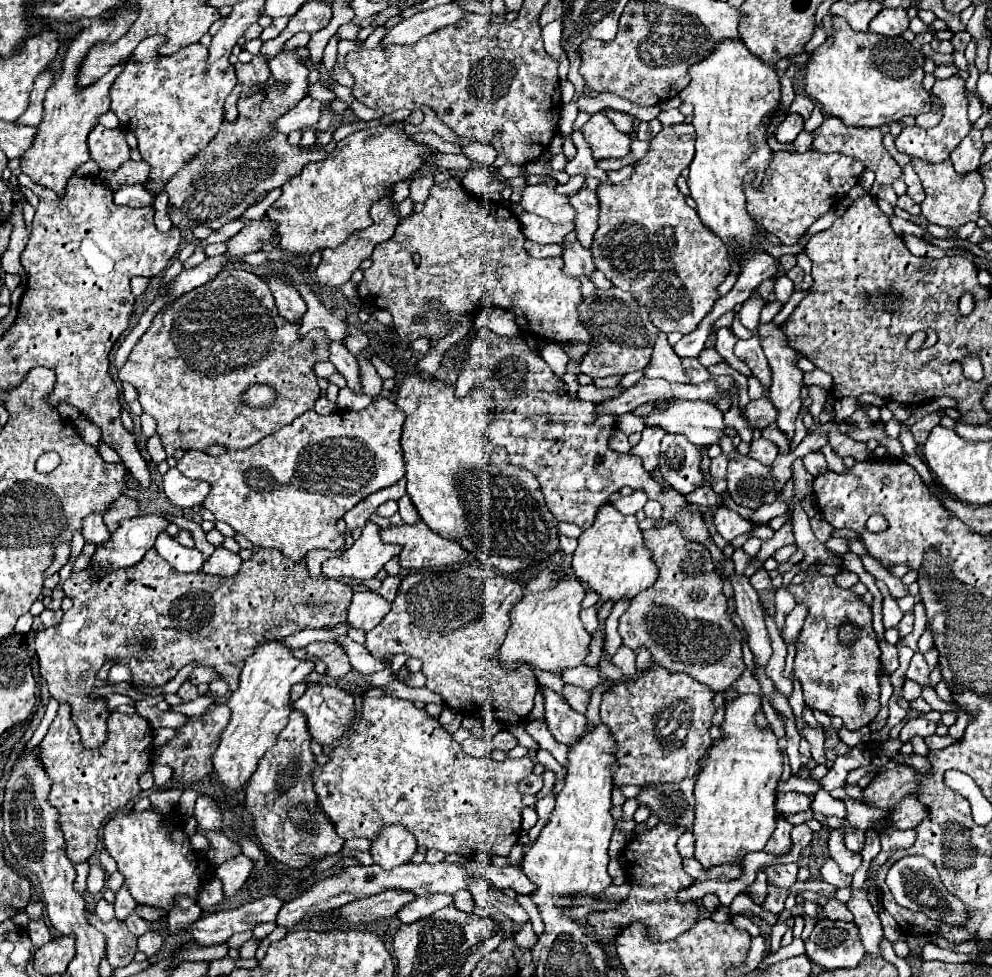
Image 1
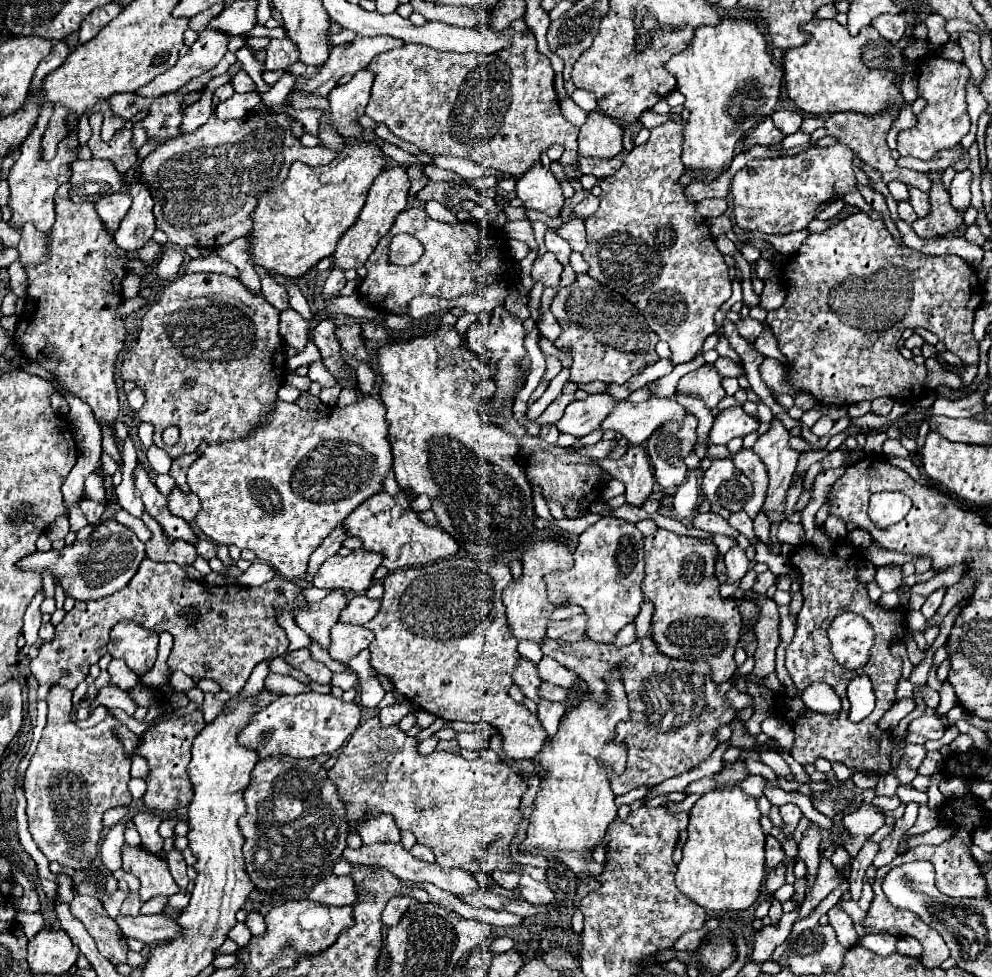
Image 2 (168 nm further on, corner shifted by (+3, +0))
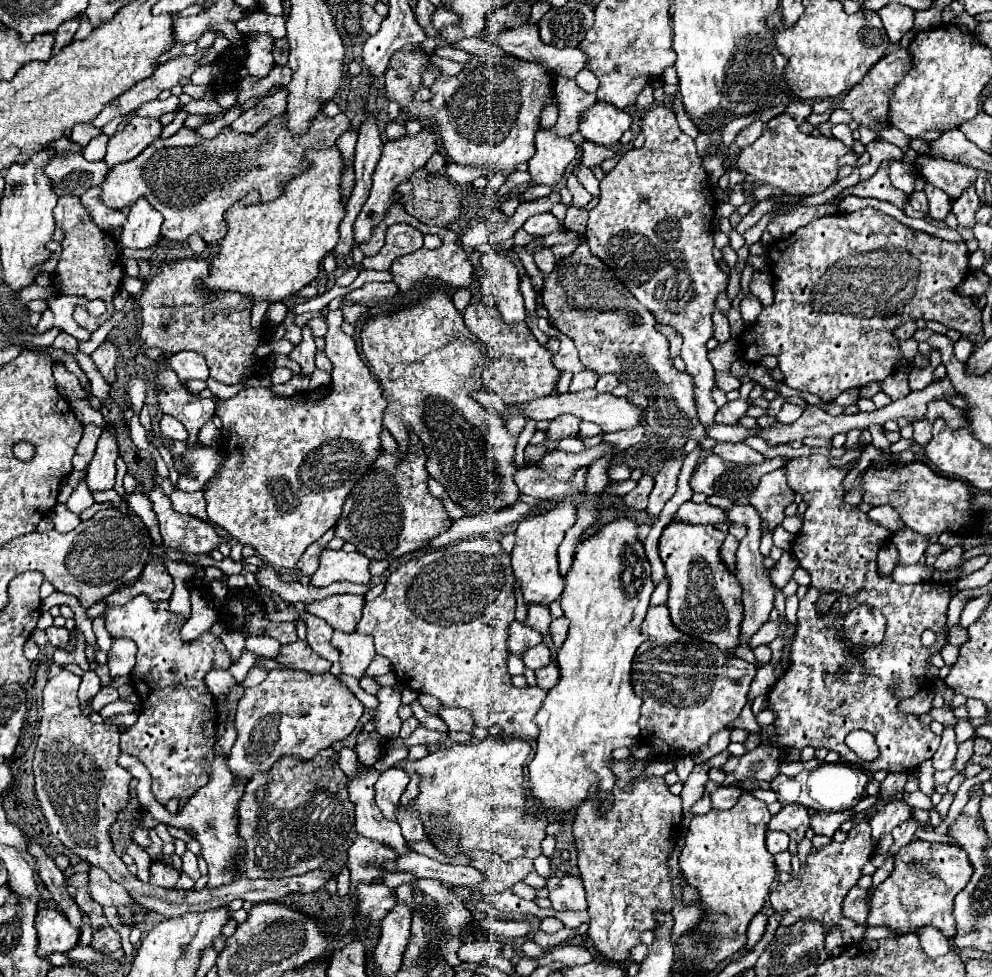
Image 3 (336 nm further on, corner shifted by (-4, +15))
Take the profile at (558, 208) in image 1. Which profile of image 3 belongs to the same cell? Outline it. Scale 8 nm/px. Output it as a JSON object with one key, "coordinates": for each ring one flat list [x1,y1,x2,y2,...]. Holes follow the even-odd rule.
{"coordinates":[[538,129,536,133,536,155,528,161,528,171,534,185,556,187,564,177,566,167,576,157,576,145,570,137,558,137,556,129]]}

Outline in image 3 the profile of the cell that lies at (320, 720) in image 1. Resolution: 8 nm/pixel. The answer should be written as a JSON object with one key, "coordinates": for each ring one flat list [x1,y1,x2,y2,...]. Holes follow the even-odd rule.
{"coordinates":[[272,669,260,685,246,689,244,699,238,703,238,739,232,747,228,767,238,783,252,779,256,773,268,773,280,757,310,761,320,749,328,749,334,741,346,739,362,713,364,705,332,673,306,675]]}

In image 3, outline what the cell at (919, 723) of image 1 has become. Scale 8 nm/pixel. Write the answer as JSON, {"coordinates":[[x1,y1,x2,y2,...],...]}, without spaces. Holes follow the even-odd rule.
{"coordinates":[[942,707,942,709,932,709,930,711,930,715,934,717,934,721,938,721,938,723,942,723,944,727,952,727,952,725,956,725,956,717,954,717,954,713,952,713,952,709,950,707]]}

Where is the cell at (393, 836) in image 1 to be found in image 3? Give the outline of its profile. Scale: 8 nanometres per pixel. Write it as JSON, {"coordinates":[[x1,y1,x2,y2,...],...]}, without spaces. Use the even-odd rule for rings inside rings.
{"coordinates":[[398,767,386,769,380,775,380,779,376,781,376,805,382,809,384,817,394,819,396,805,400,803,400,797,406,791,408,781,410,781,408,773]]}

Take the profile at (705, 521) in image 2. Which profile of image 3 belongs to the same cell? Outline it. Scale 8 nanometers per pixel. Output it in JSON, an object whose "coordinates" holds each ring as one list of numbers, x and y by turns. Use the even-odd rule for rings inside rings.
{"coordinates":[[692,501,684,503,684,505,676,511,674,519,680,521,680,523,690,523,690,525,706,525,706,523,714,525,714,523,718,523,718,521,726,521,722,509,712,507,712,505,708,505,708,503,696,505,696,503,692,503]]}

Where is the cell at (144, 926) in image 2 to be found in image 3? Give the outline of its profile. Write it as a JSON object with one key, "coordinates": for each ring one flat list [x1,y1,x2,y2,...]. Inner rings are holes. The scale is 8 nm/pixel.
{"coordinates":[[94,865,88,869,88,893,102,907,134,905,132,897,128,897,128,891,124,891,120,883,114,883,100,867,94,867]]}

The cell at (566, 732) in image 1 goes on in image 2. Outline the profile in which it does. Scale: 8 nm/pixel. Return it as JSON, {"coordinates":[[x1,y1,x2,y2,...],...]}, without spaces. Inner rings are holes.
{"coordinates":[[521,658,517,672,513,672,513,680,527,698,531,698,533,702,541,702,541,696,539,696,541,678,537,676,537,666,533,662,529,662,527,658]]}

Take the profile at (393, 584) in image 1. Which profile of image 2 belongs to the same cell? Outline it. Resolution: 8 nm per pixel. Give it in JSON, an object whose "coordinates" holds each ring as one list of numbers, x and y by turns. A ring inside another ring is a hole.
{"coordinates":[[357,594,349,600,347,608,341,612,339,620,341,622,355,622,355,624,365,624,369,618,373,618,381,608,379,598,369,598,365,594]]}

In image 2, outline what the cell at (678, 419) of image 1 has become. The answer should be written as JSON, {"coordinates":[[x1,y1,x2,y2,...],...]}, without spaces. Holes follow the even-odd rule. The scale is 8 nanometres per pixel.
{"coordinates":[[651,398,633,404,623,400,601,424,601,430,615,430,631,444,643,444,665,422,681,422,687,410,671,398]]}

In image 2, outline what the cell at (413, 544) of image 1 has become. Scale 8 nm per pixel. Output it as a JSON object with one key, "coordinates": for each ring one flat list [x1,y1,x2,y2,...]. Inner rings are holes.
{"coordinates":[[405,490,399,492,399,496,389,496,387,492,379,492,377,496,371,496,361,508,355,508,345,518,345,530,349,536,361,536,363,548,371,552,383,552,383,566,393,570,405,568,405,566,423,566,435,560,451,558,457,554,459,546,457,542,445,534,439,526,427,526,419,520,417,512,411,509,414,496,405,494]]}

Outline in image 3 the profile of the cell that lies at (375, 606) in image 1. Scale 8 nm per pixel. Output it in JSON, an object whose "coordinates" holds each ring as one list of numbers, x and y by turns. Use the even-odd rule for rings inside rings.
{"coordinates":[[334,633,332,635,332,647,340,651,340,667,342,675,352,675,356,679,362,679,368,665,376,657,374,641,368,635,362,633]]}

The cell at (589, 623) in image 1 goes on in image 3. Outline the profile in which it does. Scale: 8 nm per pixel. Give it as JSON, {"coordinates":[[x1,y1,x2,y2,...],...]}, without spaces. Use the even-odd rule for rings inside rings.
{"coordinates":[[566,617,554,619,552,625,550,625,550,637,552,637,554,647,562,645,562,641,566,639,566,633,568,633,568,619]]}

